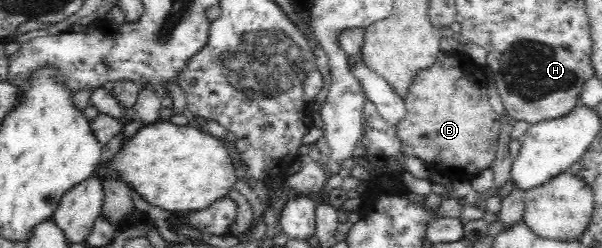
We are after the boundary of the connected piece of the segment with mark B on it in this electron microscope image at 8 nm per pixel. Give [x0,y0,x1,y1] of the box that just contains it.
[395,51,502,181]

